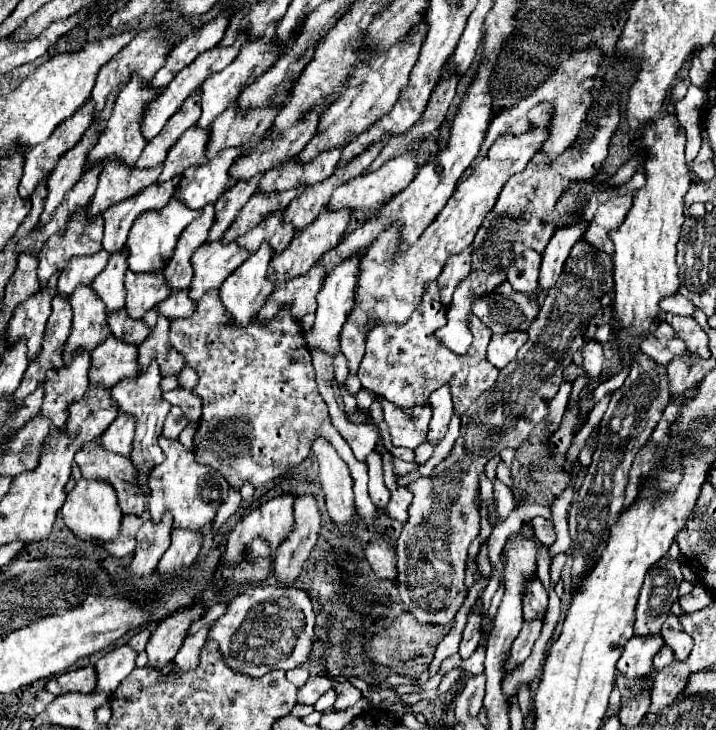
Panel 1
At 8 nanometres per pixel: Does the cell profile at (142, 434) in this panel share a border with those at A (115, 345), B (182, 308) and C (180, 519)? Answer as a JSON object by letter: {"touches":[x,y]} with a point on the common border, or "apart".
{"A":{"touches":[124,379]},"B":"apart","C":{"touches":[158,463]}}

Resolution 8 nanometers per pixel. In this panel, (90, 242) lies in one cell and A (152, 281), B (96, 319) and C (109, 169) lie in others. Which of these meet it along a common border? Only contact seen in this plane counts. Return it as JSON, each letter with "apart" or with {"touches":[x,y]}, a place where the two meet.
{"A":"apart","B":"apart","C":{"touches":[95,218]}}

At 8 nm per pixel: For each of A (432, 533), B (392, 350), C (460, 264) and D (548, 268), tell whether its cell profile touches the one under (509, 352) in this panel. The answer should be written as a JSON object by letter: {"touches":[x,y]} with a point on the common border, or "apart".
{"A":{"touches":[517,351]},"B":{"touches":[486,355]},"C":"apart","D":"apart"}

